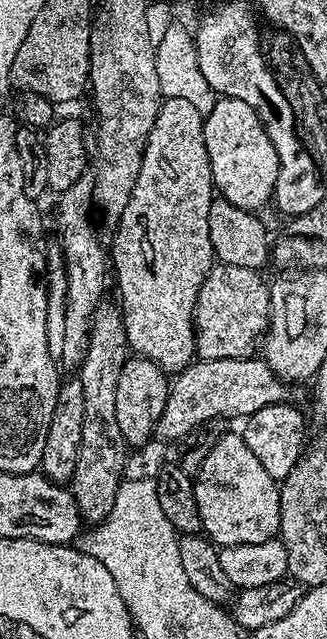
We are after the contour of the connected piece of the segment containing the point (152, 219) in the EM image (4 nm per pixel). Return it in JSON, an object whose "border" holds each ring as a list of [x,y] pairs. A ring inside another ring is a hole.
{"border":[[[168,97],[163,99],[160,110],[156,114],[156,122],[152,122],[152,130],[148,134],[148,142],[144,150],[144,162],[140,162],[140,175],[136,177],[136,186],[132,186],[132,194],[128,198],[128,207],[124,214],[120,214],[120,222],[117,228],[113,229],[114,248],[112,244],[112,272],[118,275],[118,292],[122,295],[120,307],[124,318],[124,330],[126,331],[126,343],[131,353],[137,354],[156,362],[162,371],[167,374],[177,374],[196,359],[194,347],[194,307],[196,298],[200,294],[200,286],[204,278],[210,273],[216,261],[212,250],[212,238],[208,234],[208,210],[211,200],[215,199],[216,189],[212,178],[212,166],[208,162],[208,146],[204,146],[204,116],[196,110],[192,103],[185,98]]]}

